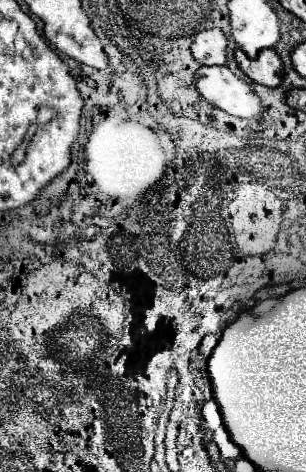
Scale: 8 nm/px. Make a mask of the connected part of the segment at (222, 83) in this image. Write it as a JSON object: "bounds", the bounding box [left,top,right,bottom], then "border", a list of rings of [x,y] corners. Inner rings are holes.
{"bounds":[194,65,262,117],"border":[[[226,65],[224,67],[200,67],[196,71],[194,87],[198,95],[210,105],[236,115],[236,117],[260,117],[262,103],[248,83],[240,81]]]}

